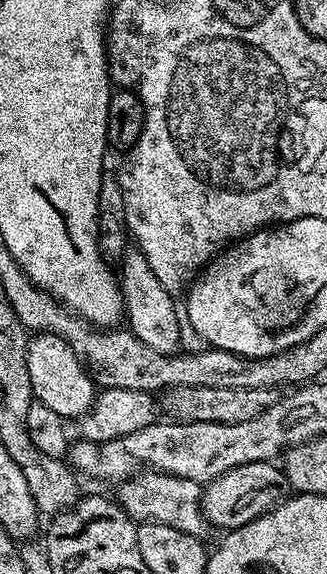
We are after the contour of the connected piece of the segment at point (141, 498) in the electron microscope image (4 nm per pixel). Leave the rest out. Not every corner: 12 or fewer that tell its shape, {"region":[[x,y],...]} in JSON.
{"region":[[141,471],[116,486],[134,522],[208,538],[202,482]]}

